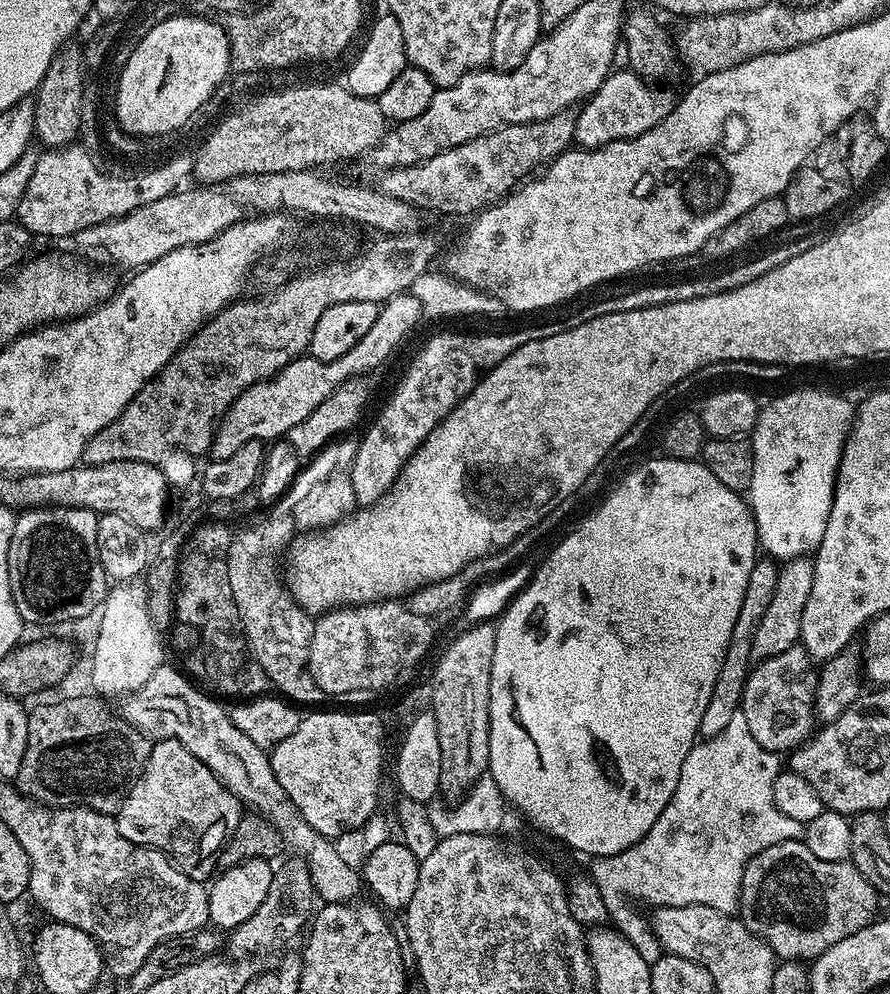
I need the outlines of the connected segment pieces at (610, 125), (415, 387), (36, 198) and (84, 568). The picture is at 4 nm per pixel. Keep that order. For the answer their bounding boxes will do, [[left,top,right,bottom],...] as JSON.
[[575,70,677,148],[352,326,544,506],[15,143,194,237],[8,506,110,625]]

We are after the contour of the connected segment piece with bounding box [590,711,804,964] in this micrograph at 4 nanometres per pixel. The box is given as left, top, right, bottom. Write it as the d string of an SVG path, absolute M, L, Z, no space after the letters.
M738 711L722 734L709 736L698 742L690 754L682 760L682 774L678 786L670 798L666 810L658 814L658 822L634 846L613 856L601 856L591 861L590 875L606 902L611 923L629 942L653 964L662 955L660 941L652 933L649 921L644 920L628 905L628 899L645 900L653 909L673 908L687 904L705 904L719 912L735 913L740 907L742 874L750 862L766 846L774 846L783 840L803 840L804 825L794 822L778 810L774 804L774 778L782 770L782 760L777 753L758 746L750 726L746 726L746 714Z

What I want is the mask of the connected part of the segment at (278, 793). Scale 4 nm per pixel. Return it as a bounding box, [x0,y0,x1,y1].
[123,666,362,904]

